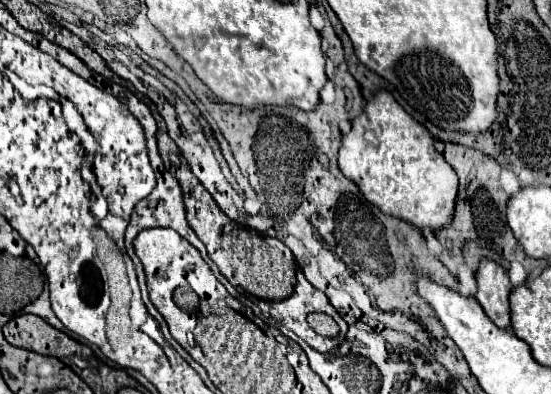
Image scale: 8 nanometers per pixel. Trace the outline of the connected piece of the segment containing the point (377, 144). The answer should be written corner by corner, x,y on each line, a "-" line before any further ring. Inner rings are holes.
381,88
365,102
363,112
341,138
339,170
353,180
363,196
389,216
403,218
417,228
441,228
451,222
457,194
457,174
435,150
429,130
409,116
389,90

